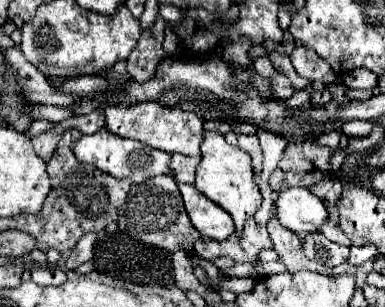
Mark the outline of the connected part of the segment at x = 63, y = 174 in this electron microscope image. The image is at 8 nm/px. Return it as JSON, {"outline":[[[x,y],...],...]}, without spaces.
{"outline":[[[57,152],[53,160],[47,162],[47,172],[51,176],[51,192],[37,214],[29,214],[17,222],[17,230],[23,230],[37,238],[39,250],[55,248],[59,252],[73,250],[79,238],[87,232],[101,232],[111,222],[117,220],[117,212],[125,202],[131,182],[119,180],[101,172],[89,164],[73,160],[71,152]]]}

